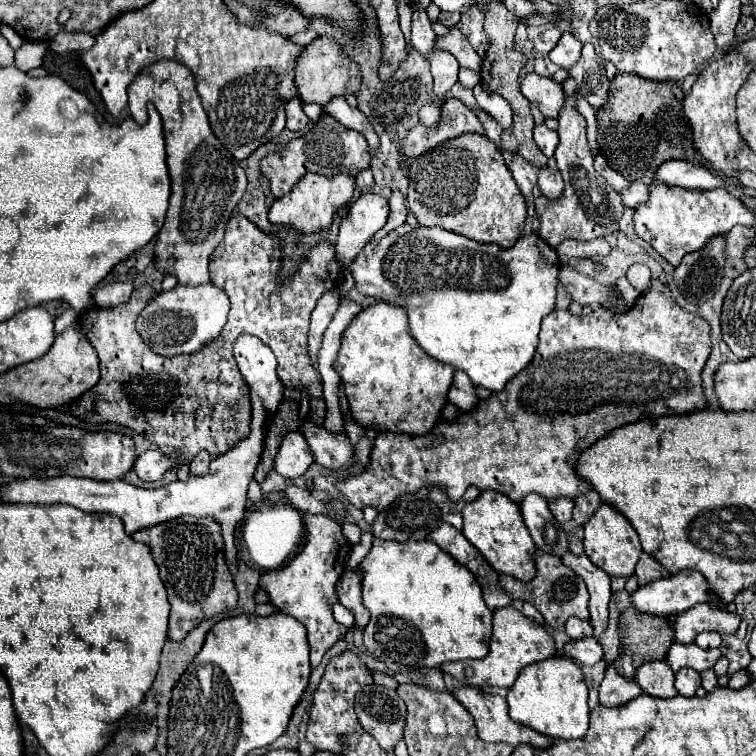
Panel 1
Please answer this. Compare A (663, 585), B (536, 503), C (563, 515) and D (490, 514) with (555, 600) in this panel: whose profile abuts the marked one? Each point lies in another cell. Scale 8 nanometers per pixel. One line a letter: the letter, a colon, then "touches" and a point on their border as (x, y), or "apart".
A: apart
B: touches (548, 552)
C: apart
D: touches (520, 579)

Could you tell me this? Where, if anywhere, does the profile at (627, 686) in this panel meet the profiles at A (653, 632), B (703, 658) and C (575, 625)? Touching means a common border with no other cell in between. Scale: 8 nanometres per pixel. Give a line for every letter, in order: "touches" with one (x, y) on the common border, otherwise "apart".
A: touches (617, 670)
B: apart
C: apart

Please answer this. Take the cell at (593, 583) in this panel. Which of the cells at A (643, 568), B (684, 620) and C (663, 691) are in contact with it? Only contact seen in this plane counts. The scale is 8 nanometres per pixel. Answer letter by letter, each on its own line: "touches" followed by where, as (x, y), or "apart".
A: apart
B: apart
C: apart

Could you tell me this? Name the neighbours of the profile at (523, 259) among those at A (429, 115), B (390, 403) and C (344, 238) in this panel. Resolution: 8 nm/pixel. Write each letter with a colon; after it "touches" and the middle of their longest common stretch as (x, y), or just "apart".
A: apart
B: touches (412, 335)
C: touches (357, 254)

